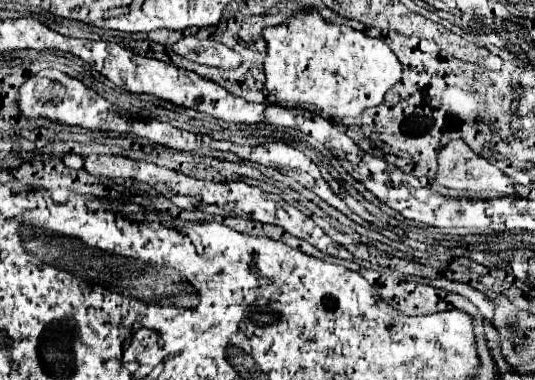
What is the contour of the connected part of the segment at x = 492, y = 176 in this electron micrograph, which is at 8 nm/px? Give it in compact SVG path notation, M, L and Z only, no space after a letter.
M450 141L446 147L440 149L438 153L438 173L436 173L436 181L444 187L454 187L454 189L464 189L470 193L494 193L496 197L502 195L516 195L512 181L494 165L490 165L484 157L476 155L464 141Z

